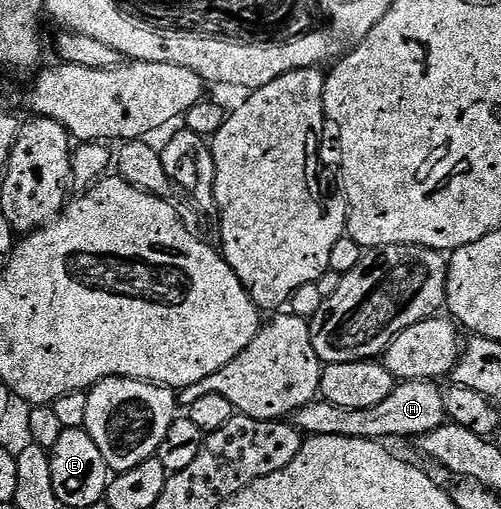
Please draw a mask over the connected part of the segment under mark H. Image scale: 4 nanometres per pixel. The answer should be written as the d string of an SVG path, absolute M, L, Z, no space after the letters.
M417 379L399 382L387 400L366 410L346 410L317 399L295 412L294 425L307 436L344 436L386 441L388 437L412 437L432 433L447 422L444 391L437 382Z

